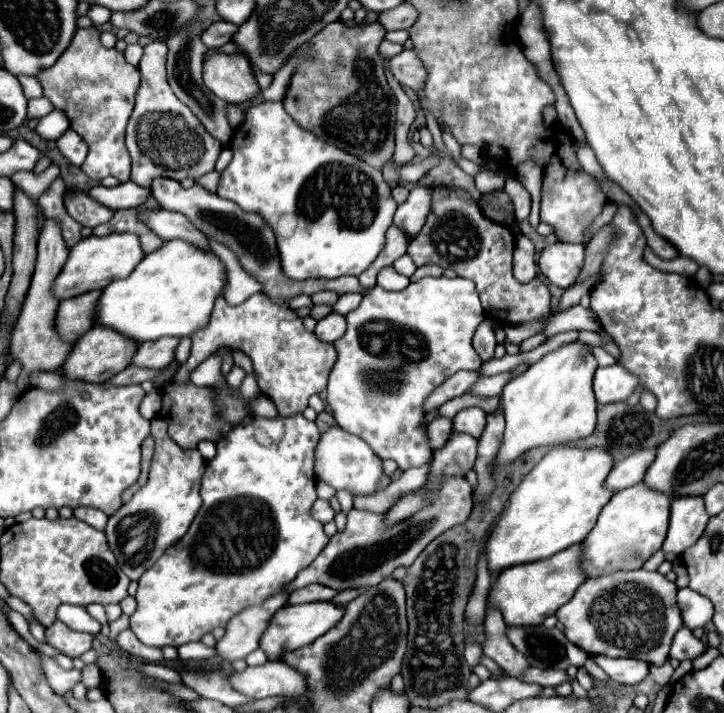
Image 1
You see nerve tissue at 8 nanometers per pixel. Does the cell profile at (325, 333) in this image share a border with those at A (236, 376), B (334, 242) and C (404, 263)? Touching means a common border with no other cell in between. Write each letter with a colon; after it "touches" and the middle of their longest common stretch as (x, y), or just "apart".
A: apart
B: apart
C: apart

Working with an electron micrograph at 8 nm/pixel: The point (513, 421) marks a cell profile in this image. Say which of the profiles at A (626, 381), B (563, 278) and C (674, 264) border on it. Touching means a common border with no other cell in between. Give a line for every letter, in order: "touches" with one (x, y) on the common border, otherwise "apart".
A: touches (592, 387)
B: apart
C: apart

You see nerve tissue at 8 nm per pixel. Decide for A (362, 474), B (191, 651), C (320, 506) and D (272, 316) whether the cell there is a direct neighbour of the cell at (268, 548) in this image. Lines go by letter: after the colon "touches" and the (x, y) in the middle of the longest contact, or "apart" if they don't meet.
A: touches (313, 458)
B: touches (188, 642)
C: touches (311, 513)
D: touches (290, 414)

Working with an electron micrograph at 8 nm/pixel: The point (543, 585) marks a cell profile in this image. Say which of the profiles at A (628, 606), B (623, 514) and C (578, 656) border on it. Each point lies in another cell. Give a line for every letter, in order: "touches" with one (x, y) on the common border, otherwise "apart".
A: touches (571, 597)
B: touches (579, 561)
C: touches (524, 626)

